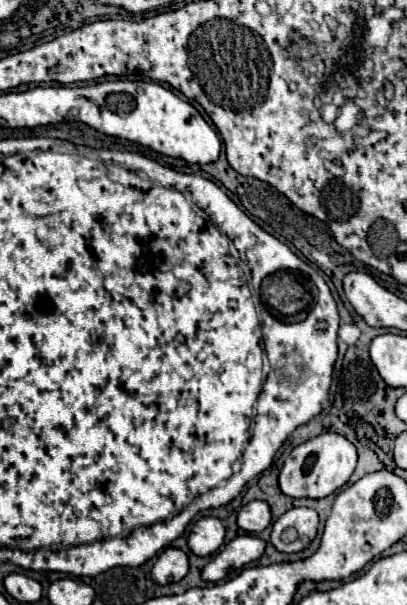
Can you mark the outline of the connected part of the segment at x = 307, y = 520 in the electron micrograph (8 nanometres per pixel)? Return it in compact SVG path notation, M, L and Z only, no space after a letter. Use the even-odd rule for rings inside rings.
M291 508L287 510L275 524L271 530L271 544L279 550L279 552L301 552L305 550L311 540L317 534L317 526L319 526L319 518L317 512L311 508ZM285 528L295 528L297 530L297 540L285 544L281 542L281 532Z

